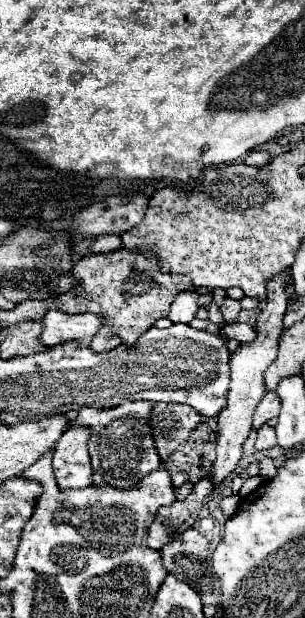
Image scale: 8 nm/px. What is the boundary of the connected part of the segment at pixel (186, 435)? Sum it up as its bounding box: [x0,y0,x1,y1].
[150,403,202,461]

